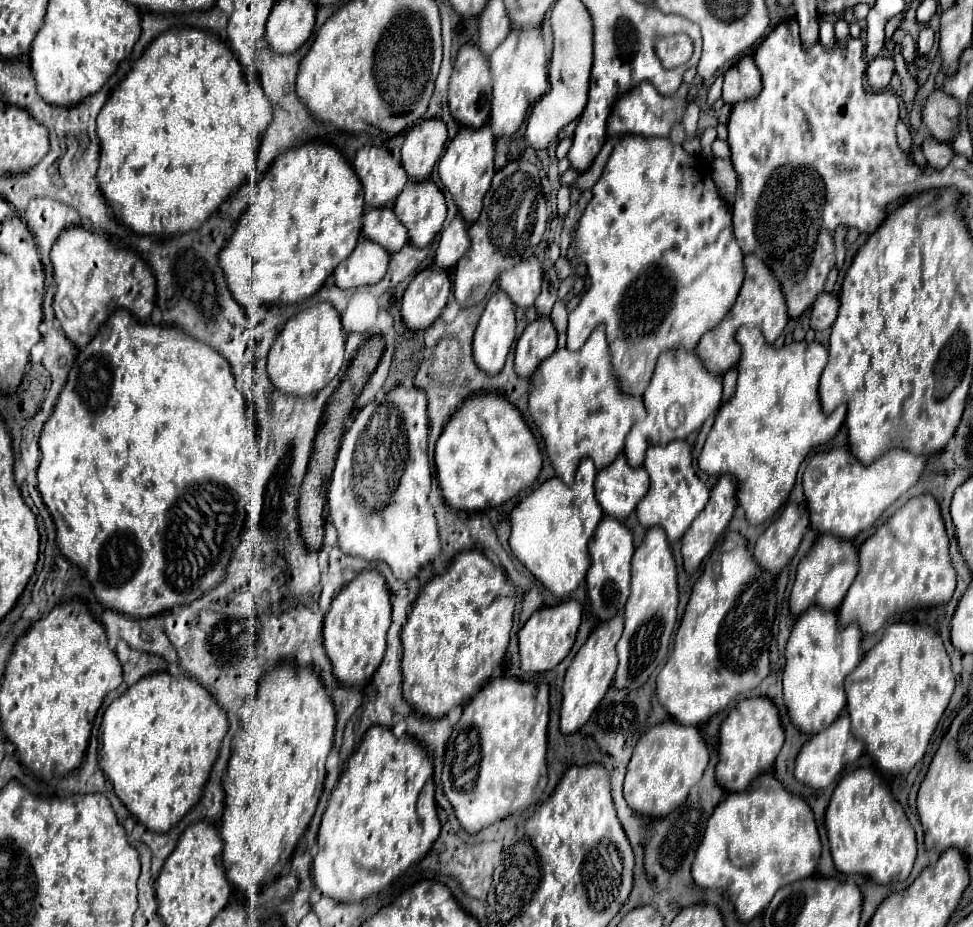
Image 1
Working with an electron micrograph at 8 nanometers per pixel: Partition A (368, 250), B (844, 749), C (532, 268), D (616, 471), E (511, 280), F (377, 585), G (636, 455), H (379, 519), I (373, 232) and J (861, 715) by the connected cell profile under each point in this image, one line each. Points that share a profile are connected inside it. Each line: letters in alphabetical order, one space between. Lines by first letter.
A
B
C E
D
F
G
H
I
J

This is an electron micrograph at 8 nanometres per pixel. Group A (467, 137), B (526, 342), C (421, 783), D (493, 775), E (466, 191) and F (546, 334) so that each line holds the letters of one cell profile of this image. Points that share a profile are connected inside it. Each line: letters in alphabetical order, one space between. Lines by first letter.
A E
B F
C
D

